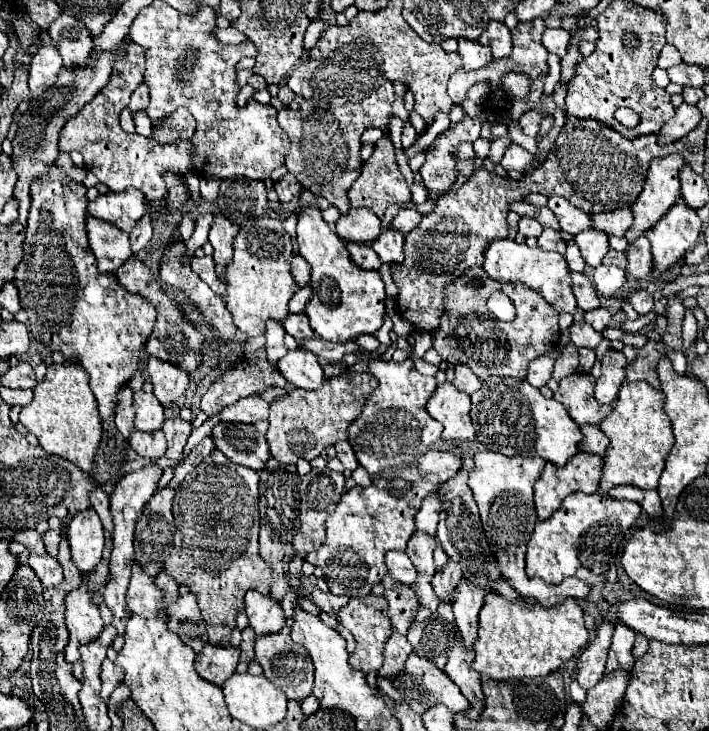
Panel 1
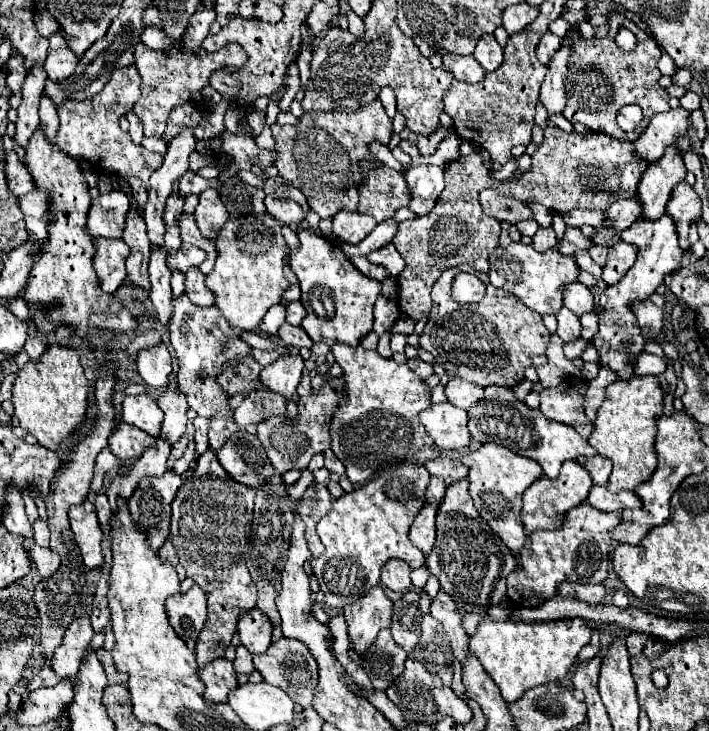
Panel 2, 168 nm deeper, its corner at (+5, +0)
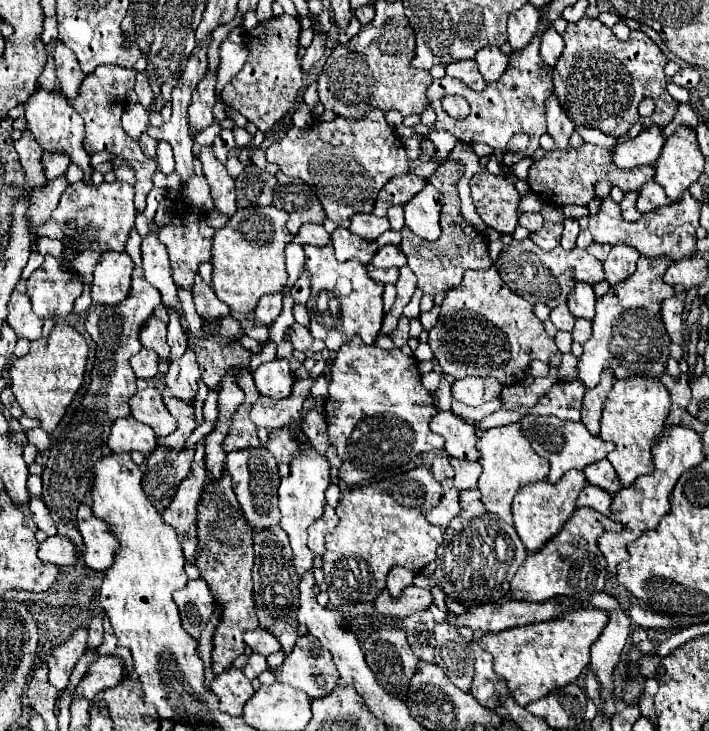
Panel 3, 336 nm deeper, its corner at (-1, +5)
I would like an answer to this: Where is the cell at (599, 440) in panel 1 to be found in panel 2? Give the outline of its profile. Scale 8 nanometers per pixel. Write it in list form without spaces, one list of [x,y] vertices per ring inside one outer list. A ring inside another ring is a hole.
[[[593,456],[593,458],[587,458],[583,466],[585,466],[585,470],[591,474],[593,484],[597,484],[597,486],[607,486],[607,480],[609,480],[609,474],[611,474],[611,460],[609,460],[609,458]]]

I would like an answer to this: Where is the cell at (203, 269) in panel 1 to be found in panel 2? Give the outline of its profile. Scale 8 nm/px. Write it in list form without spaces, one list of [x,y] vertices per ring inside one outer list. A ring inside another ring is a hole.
[[[197,266],[187,270],[187,278],[185,278],[185,292],[189,296],[189,300],[201,308],[213,306],[215,304],[215,296],[209,294],[209,288],[205,286],[205,276],[201,274],[201,270]]]

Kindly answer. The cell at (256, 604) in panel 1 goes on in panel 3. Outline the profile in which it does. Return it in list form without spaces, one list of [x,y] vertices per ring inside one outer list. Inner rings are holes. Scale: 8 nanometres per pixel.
[[[257,627],[255,631],[245,631],[245,643],[255,651],[255,653],[261,653],[261,655],[271,655],[275,651],[281,649],[279,641],[275,639],[275,635],[271,631],[267,631],[265,627]]]

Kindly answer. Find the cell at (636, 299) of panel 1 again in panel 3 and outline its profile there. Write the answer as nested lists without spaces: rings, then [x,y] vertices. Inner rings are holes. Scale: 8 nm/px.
[[[671,297],[671,299],[665,299],[661,303],[663,325],[665,325],[671,341],[677,343],[677,345],[683,345],[683,341],[685,341],[685,327],[683,327],[683,317],[681,315],[683,315],[683,301]]]

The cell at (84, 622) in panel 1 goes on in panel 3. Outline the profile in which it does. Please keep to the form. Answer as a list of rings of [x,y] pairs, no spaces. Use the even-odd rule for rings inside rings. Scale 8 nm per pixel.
[[[85,627],[75,629],[67,643],[63,643],[51,651],[47,665],[49,665],[49,683],[55,689],[67,687],[73,667],[85,651],[87,651],[87,629]]]

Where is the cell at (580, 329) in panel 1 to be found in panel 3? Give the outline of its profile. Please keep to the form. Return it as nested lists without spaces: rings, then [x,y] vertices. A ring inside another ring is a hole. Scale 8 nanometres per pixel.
[[[563,303],[559,307],[555,307],[551,311],[551,323],[559,329],[559,331],[573,331],[575,325],[575,315],[569,311],[569,307]]]

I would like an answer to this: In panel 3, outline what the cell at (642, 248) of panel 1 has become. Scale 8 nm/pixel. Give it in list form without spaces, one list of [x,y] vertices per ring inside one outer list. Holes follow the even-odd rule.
[[[613,245],[609,257],[603,263],[605,279],[609,281],[609,285],[617,285],[625,281],[627,277],[631,277],[631,273],[635,273],[637,259],[639,259],[639,251],[635,251],[635,247]]]

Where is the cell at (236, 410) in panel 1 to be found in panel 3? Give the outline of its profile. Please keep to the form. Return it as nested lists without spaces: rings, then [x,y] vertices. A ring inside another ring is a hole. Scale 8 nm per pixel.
[[[261,395],[251,409],[251,421],[257,427],[279,429],[283,425],[289,425],[301,419],[301,405],[303,405],[303,397],[301,399],[295,399],[295,397],[271,399],[267,395]]]

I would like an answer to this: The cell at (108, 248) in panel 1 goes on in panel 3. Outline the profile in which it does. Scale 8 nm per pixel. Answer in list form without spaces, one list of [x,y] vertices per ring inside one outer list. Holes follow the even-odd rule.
[[[105,251],[95,265],[91,299],[95,303],[117,305],[129,295],[133,259],[127,251]]]

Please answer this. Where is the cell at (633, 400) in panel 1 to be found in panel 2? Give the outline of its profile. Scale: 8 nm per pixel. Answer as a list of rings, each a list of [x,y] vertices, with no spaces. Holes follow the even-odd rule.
[[[631,376],[627,380],[613,382],[607,392],[601,408],[597,410],[597,420],[589,436],[589,444],[597,452],[613,462],[613,472],[607,488],[611,492],[623,492],[625,488],[633,490],[645,482],[657,468],[655,454],[655,422],[663,412],[663,390],[657,376]]]

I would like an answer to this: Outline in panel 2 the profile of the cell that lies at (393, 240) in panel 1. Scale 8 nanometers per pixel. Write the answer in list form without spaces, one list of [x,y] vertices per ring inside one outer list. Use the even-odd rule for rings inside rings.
[[[387,244],[385,248],[379,248],[379,250],[371,252],[367,258],[369,258],[373,264],[385,266],[385,268],[391,272],[393,278],[397,278],[399,272],[405,268],[405,262],[401,260],[401,256],[399,256],[399,252],[393,248],[393,244]]]

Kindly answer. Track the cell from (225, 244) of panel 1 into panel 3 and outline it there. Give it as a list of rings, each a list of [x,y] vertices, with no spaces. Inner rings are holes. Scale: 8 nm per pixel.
[[[205,147],[199,153],[199,159],[203,163],[203,173],[207,177],[207,183],[211,187],[211,197],[213,197],[215,209],[219,209],[219,213],[223,213],[223,215],[235,215],[235,211],[237,211],[237,207],[235,207],[235,183],[227,175],[225,165],[215,159],[211,147]]]

